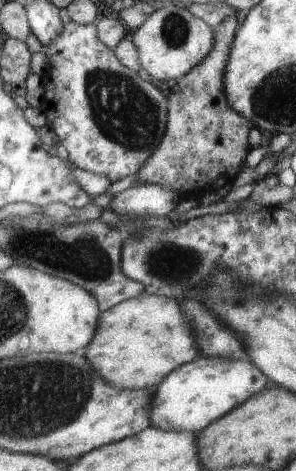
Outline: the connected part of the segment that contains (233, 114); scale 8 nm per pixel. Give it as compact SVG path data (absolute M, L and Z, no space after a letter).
M227 16L215 28L215 48L206 60L195 66L184 78L179 78L176 85L168 92L168 126L163 142L155 154L140 168L136 184L160 185L162 188L175 191L179 201L194 199L199 201L207 192L216 193L220 188L234 186L238 172L248 154L248 134L252 123L236 111L227 98L226 72L232 43L239 27L239 20Z

